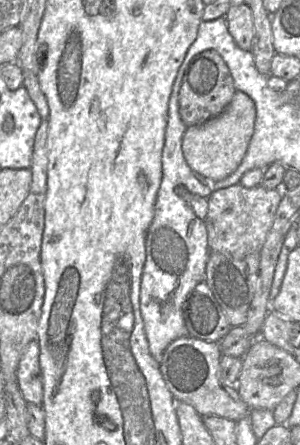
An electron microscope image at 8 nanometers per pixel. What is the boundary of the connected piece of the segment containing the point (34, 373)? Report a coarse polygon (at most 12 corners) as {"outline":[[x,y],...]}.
{"outline":[[31,341],[16,382],[26,403],[42,405],[39,345]]}

